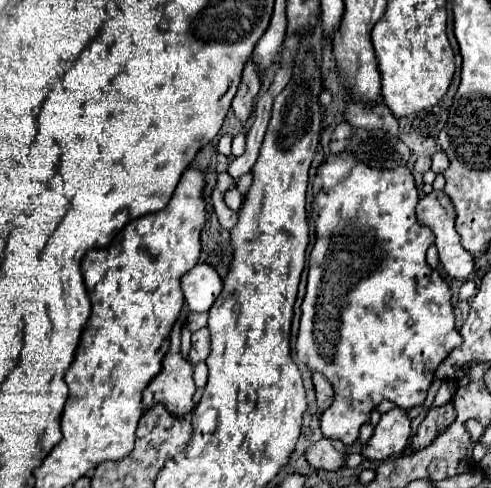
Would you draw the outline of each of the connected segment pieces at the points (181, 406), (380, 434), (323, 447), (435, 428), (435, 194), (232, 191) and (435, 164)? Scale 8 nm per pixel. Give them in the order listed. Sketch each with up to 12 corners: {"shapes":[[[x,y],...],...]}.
{"shapes":[[[170,333],[162,371],[148,383],[144,409],[164,403],[176,417],[194,409],[192,363]],[[400,407],[382,413],[362,445],[366,461],[390,459],[406,449],[410,421]],[[328,437],[306,449],[306,461],[316,469],[342,467],[346,447]],[[452,403],[432,407],[410,439],[410,449],[428,447],[456,419]],[[444,191],[418,201],[416,217],[436,237],[450,277],[466,279],[474,257],[460,243]],[[236,185],[226,191],[224,201],[234,211],[242,205]],[[444,151],[432,155],[432,171],[444,173],[448,157]]]}

